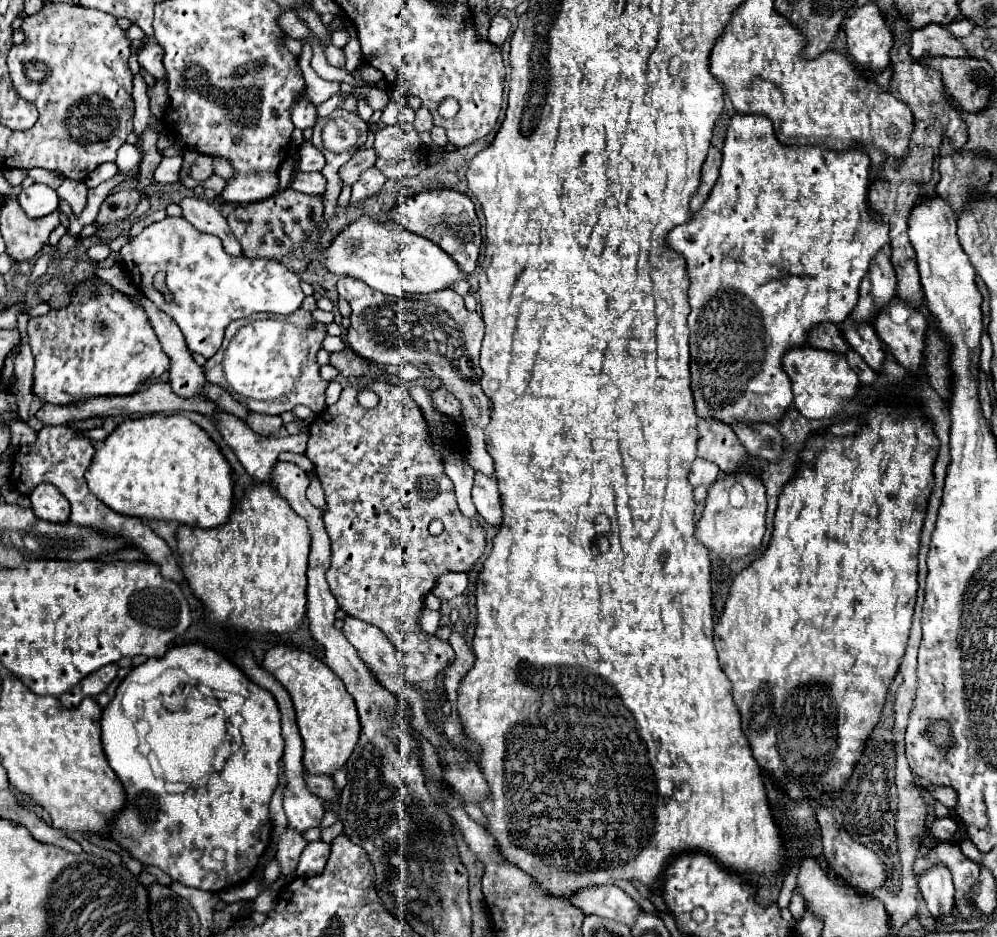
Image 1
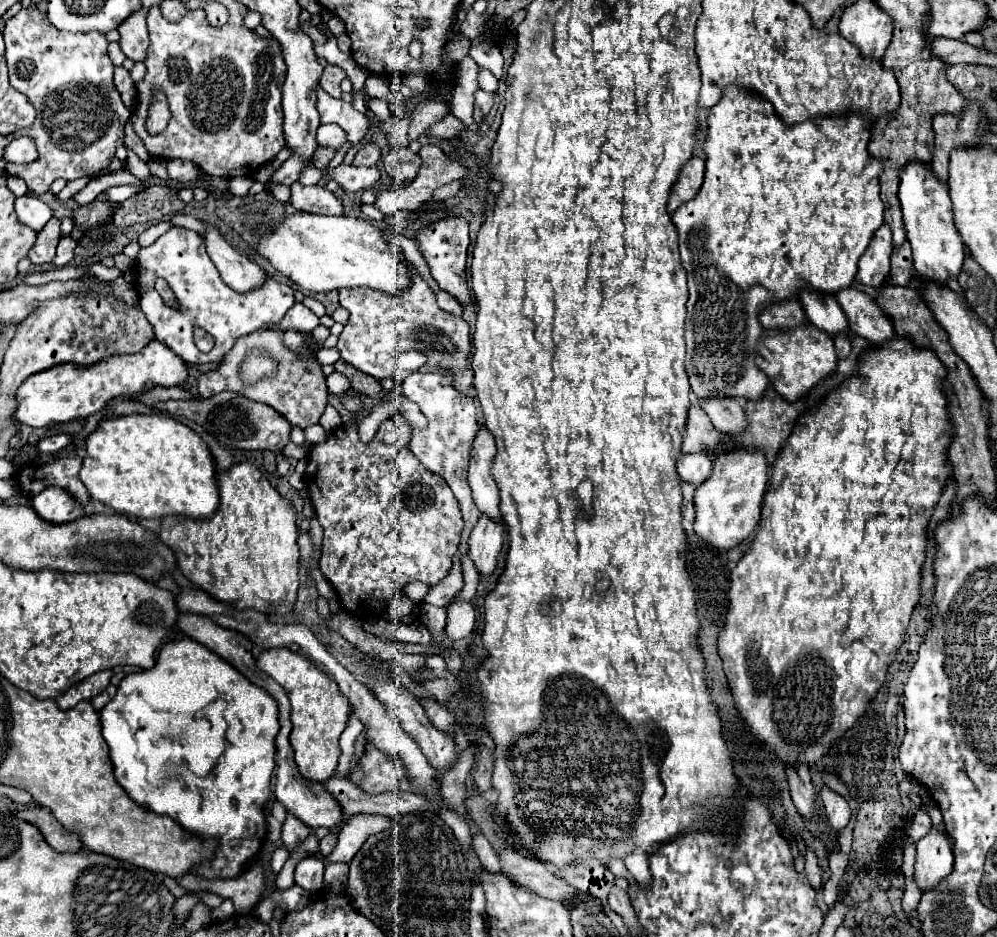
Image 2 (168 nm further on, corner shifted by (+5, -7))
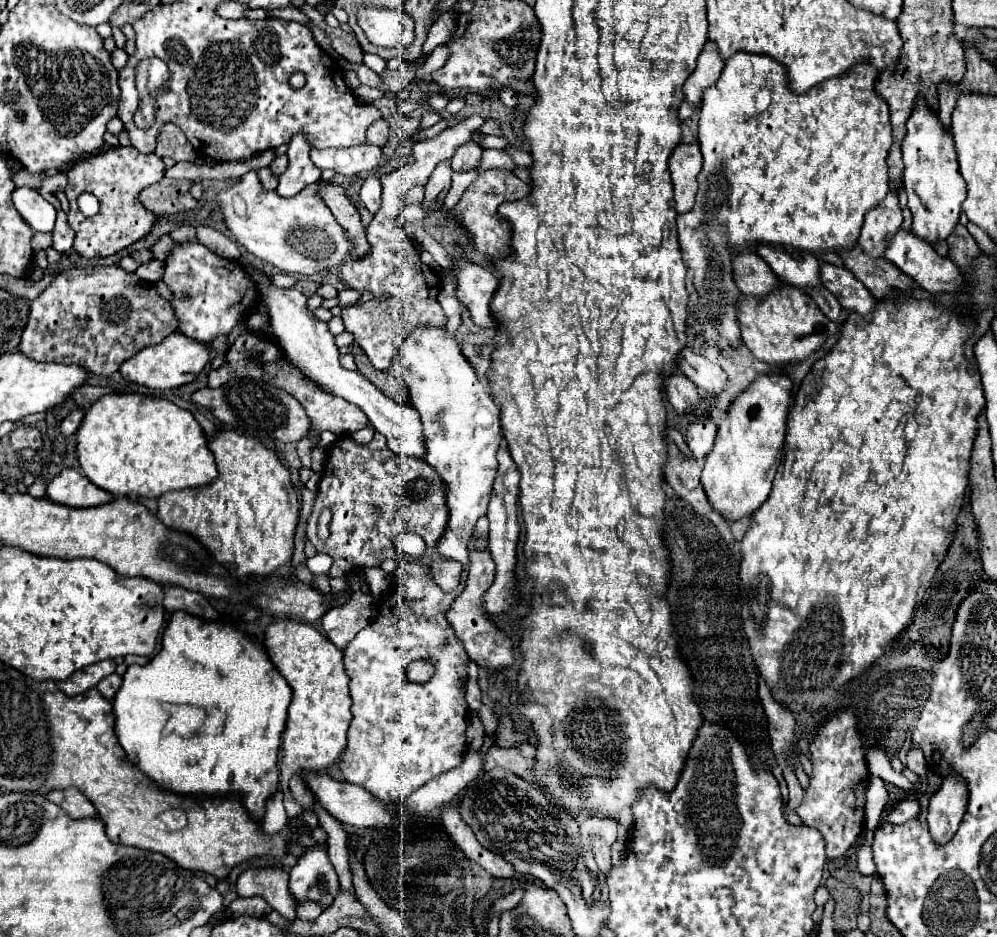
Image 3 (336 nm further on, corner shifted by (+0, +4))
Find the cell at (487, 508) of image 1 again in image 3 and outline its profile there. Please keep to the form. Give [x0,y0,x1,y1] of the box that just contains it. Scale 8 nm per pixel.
[446,552,514,672]

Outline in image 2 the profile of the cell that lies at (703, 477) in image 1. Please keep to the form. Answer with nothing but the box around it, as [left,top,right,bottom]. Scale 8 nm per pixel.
[677,453,713,485]

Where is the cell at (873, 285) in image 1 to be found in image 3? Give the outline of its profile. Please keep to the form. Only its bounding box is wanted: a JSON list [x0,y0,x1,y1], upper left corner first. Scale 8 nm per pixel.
[858,190,902,256]

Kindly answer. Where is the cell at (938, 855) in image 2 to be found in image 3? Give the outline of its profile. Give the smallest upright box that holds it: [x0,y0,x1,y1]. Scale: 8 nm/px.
[928,774,968,844]

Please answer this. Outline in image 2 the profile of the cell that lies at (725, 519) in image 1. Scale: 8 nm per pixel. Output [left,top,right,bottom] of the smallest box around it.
[693,337,951,769]

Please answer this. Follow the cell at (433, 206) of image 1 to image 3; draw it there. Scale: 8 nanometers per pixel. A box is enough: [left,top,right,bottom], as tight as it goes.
[454,258,498,330]

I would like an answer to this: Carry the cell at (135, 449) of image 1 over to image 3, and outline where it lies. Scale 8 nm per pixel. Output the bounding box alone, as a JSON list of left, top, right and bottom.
[76,392,218,498]

